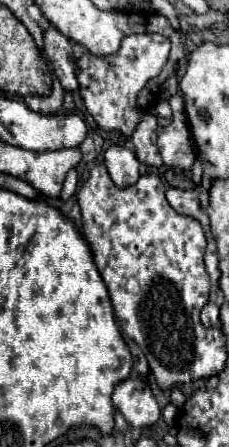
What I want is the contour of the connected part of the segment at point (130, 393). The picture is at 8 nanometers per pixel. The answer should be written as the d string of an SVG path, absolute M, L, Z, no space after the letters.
M141 379L121 381L113 391L113 405L133 427L149 427L161 417L151 389Z

